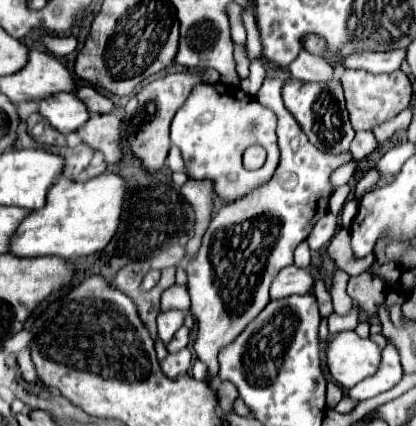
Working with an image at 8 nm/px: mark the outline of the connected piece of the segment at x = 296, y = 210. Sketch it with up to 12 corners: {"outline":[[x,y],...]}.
{"outline":[[283,107],[279,165],[213,215],[187,265],[195,353],[219,351],[269,303],[279,269],[327,213],[351,153],[315,149]]}

